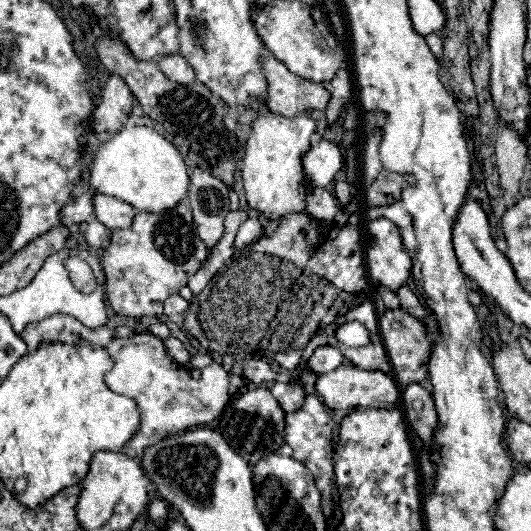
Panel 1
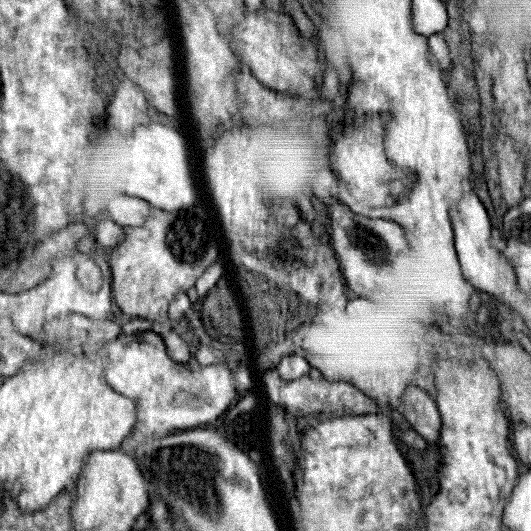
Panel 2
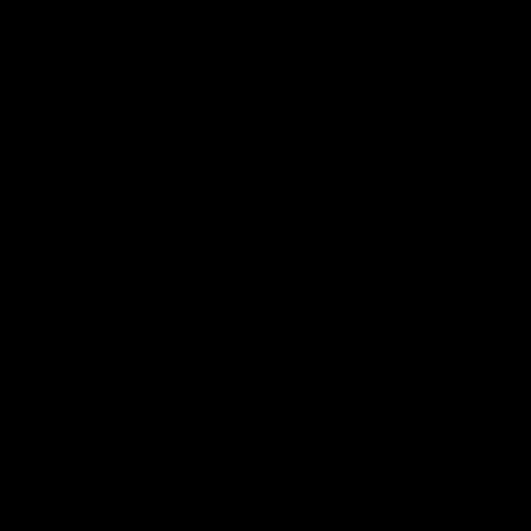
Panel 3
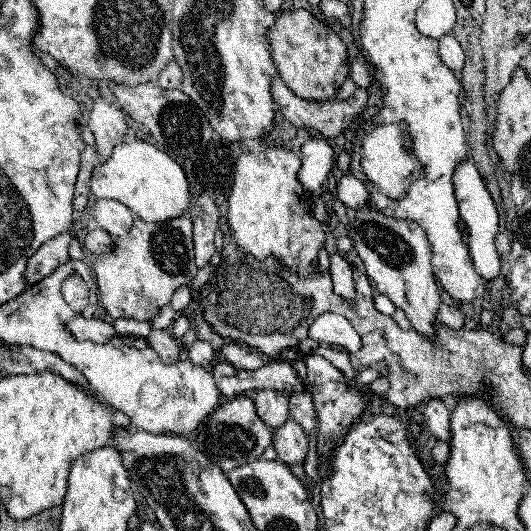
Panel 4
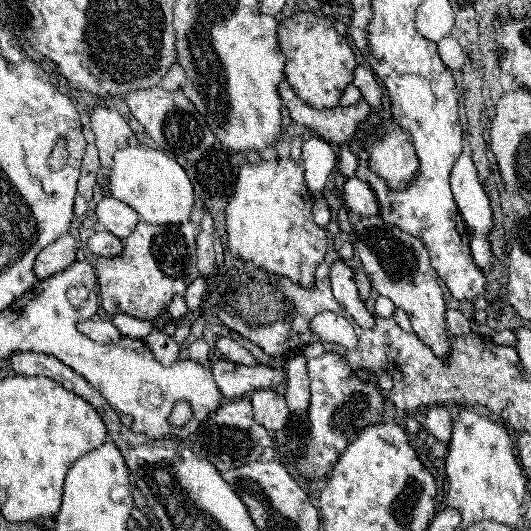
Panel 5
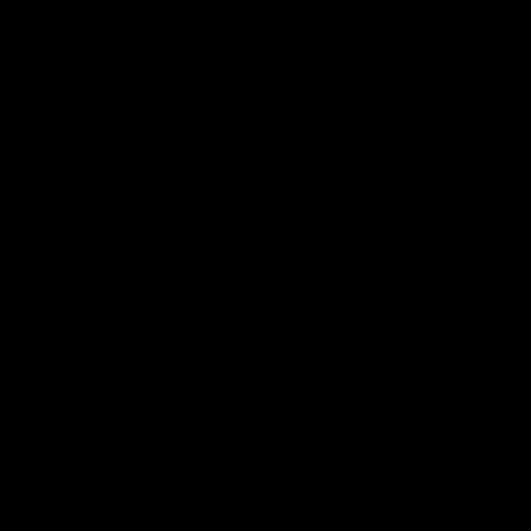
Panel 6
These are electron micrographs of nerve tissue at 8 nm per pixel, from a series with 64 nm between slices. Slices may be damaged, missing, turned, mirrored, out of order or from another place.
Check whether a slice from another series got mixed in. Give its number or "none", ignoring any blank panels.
none

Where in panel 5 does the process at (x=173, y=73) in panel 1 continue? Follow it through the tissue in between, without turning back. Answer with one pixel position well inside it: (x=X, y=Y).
(x=176, y=79)

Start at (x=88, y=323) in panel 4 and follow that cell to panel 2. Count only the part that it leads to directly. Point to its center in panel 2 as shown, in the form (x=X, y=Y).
(x=76, y=333)

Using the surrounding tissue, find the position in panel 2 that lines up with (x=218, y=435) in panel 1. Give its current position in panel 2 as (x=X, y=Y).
(x=222, y=433)

